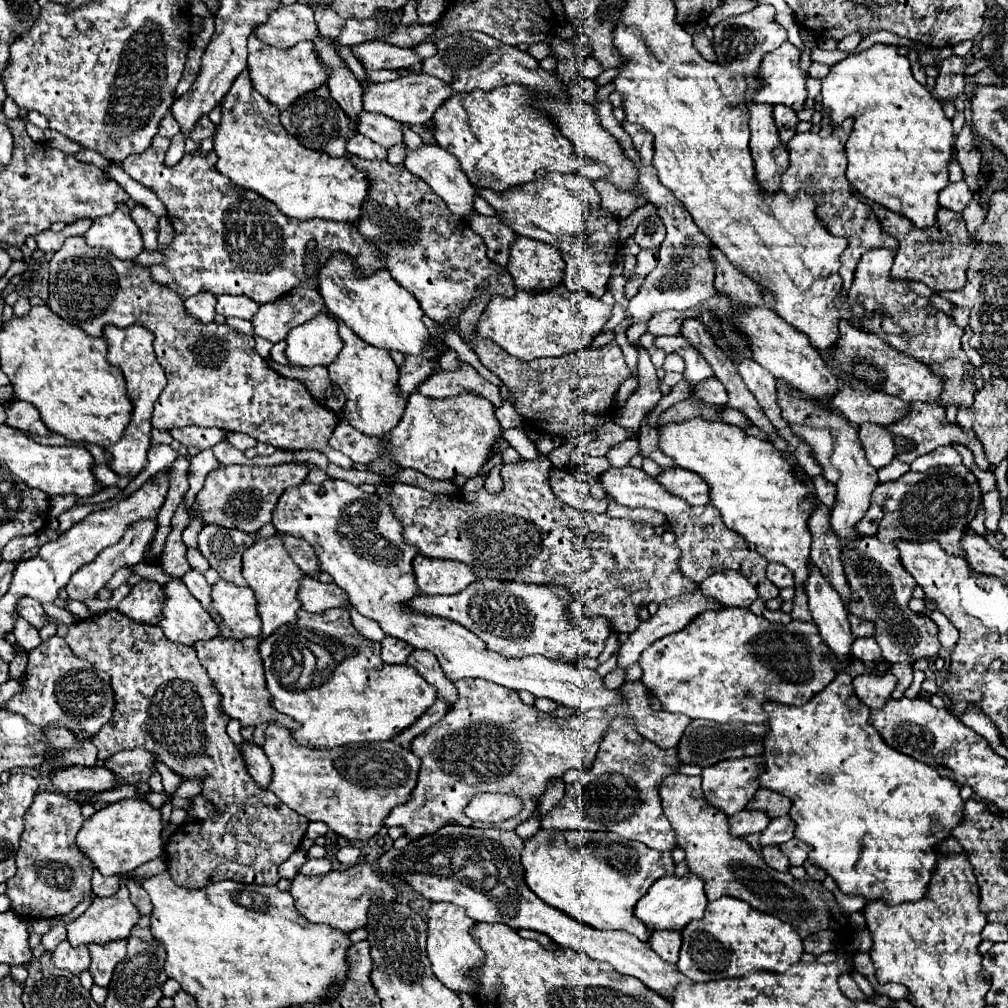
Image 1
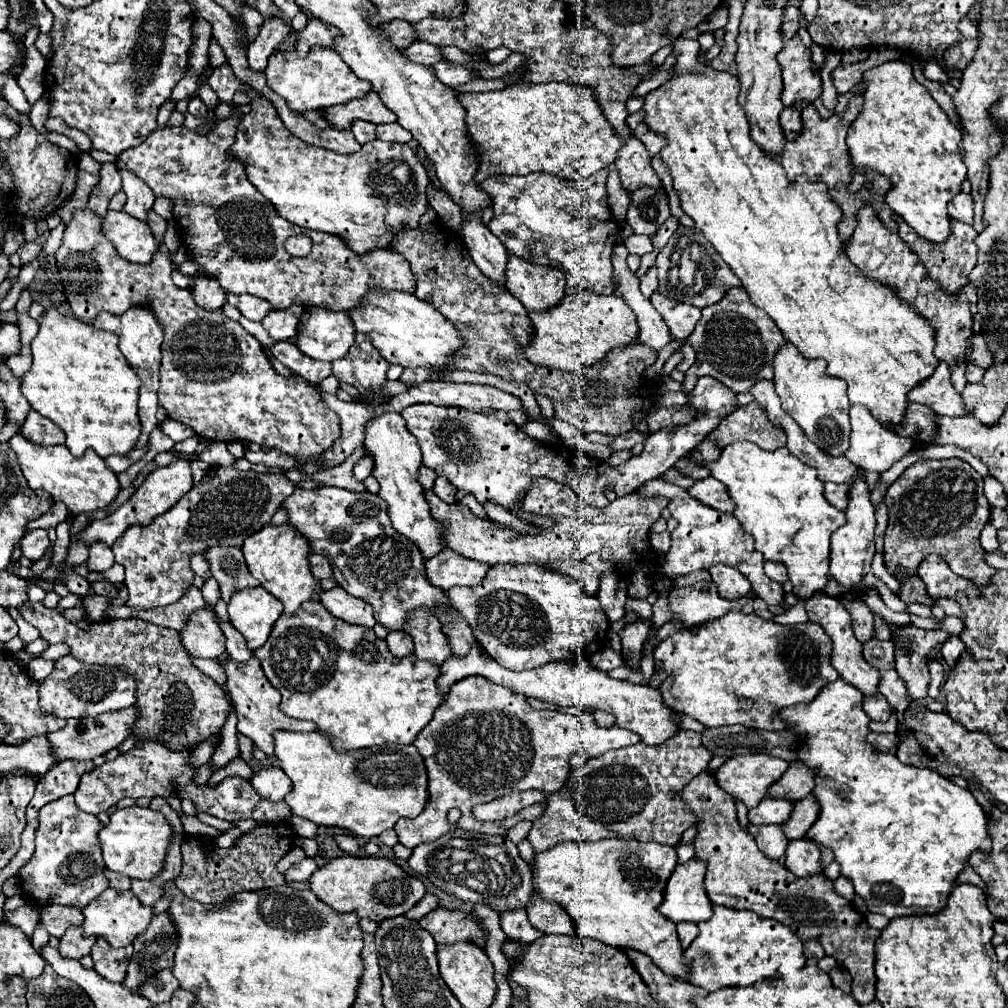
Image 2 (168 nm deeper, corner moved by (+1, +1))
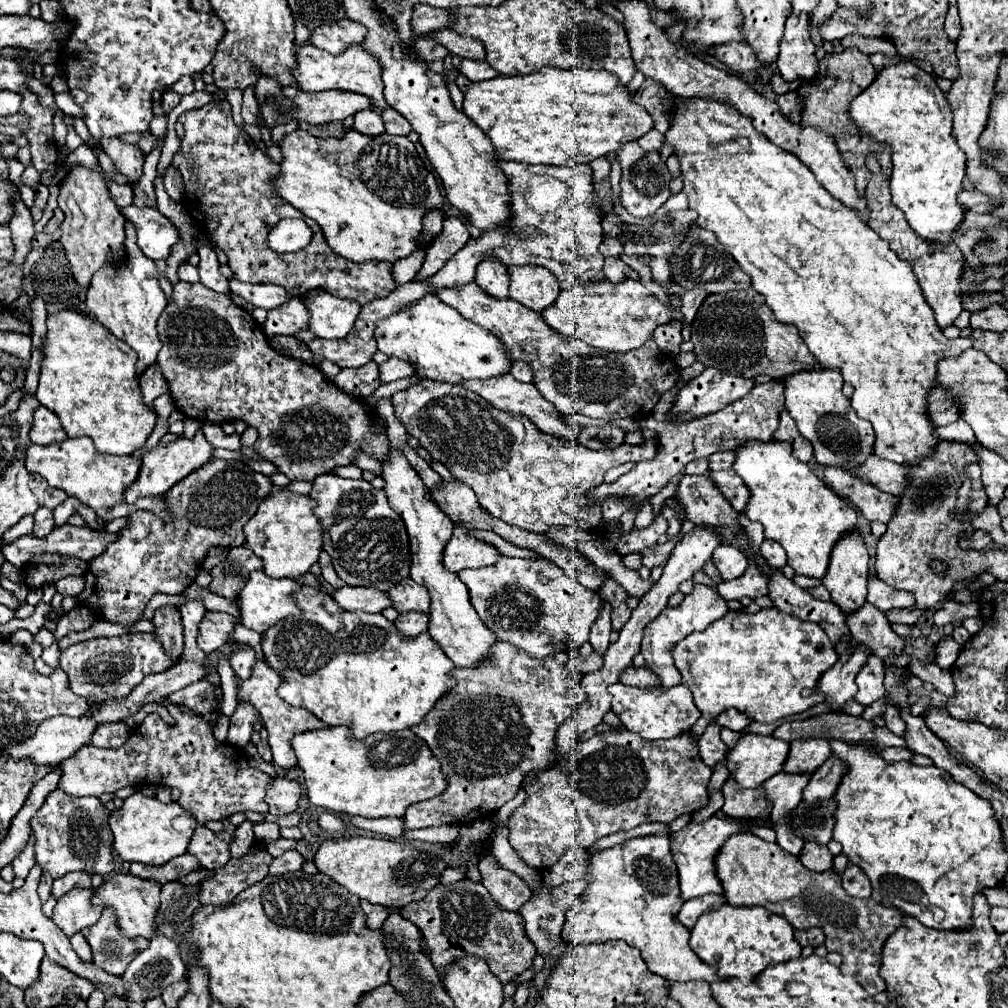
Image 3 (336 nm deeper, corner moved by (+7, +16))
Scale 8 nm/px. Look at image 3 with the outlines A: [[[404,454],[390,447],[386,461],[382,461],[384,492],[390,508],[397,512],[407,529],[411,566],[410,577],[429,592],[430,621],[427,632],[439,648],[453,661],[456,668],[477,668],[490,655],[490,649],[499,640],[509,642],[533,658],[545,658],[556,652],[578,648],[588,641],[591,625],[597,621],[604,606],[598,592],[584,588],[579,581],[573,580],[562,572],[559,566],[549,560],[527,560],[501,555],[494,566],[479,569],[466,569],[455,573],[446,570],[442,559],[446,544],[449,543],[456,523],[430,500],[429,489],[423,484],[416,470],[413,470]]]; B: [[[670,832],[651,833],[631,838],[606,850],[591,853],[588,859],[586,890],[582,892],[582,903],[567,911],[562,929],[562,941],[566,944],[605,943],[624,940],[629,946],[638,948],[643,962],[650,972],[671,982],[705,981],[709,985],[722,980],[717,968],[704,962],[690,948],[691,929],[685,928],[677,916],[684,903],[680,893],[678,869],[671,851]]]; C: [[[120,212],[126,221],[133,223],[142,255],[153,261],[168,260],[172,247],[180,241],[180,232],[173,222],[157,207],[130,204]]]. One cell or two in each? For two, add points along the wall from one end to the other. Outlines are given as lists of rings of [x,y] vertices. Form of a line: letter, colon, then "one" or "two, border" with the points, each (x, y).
A: two, border (458, 573), (457, 575), (467, 590), (468, 598), (476, 614), (498, 640)
B: one
C: one

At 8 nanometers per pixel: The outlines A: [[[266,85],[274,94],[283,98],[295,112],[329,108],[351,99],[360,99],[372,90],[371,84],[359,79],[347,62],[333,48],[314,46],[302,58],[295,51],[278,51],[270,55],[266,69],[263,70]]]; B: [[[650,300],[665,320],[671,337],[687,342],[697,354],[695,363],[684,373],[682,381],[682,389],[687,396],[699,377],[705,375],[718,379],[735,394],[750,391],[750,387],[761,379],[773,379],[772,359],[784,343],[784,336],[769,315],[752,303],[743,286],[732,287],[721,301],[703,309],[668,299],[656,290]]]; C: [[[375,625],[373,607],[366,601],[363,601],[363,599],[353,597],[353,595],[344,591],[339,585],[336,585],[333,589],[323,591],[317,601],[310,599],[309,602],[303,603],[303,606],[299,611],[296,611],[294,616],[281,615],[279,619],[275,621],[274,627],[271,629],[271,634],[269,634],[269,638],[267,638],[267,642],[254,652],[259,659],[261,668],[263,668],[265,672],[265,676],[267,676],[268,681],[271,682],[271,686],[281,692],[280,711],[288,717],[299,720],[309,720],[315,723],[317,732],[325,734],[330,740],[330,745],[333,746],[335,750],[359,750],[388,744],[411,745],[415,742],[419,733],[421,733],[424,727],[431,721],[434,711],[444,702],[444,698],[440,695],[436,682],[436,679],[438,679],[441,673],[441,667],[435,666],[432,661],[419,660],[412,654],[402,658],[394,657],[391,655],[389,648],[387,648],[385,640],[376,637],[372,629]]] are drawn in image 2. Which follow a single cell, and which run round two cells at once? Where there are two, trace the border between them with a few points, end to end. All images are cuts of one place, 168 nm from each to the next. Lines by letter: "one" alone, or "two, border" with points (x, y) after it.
A: one
B: two, border (702, 309), (696, 325), (683, 341)
C: two, border (318, 599), (332, 616), (341, 618), (349, 623), (371, 628)

